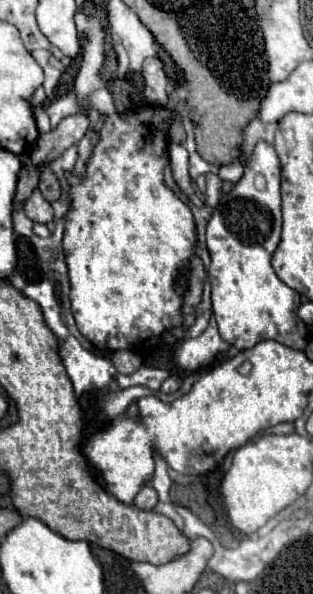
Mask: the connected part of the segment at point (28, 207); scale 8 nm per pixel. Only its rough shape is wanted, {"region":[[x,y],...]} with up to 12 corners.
{"region":[[36,188],[24,202],[24,214],[40,224],[54,220],[52,206]]}

